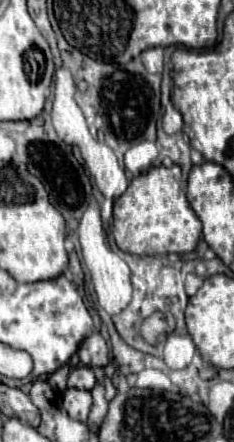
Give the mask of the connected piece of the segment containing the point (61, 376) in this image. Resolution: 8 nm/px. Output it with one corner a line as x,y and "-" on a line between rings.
63,366
63,368
59,368
57,372
53,372
51,376
49,376
49,384
51,384
51,388
53,390
57,390
57,392
63,392
67,386
65,386
65,382
67,382
67,376
69,376
69,370
71,370
71,366

